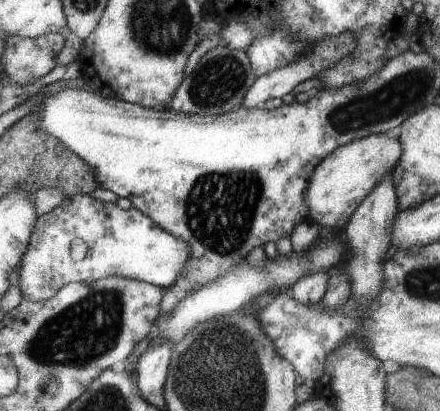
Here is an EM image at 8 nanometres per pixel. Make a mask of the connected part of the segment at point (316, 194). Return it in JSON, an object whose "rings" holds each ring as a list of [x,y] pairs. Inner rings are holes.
{"rings":[[[397,133],[361,137],[336,149],[312,173],[306,194],[310,221],[328,228],[346,226],[362,201],[376,188],[376,185],[380,184],[386,174],[390,175],[399,165],[402,153],[403,144]]]}

